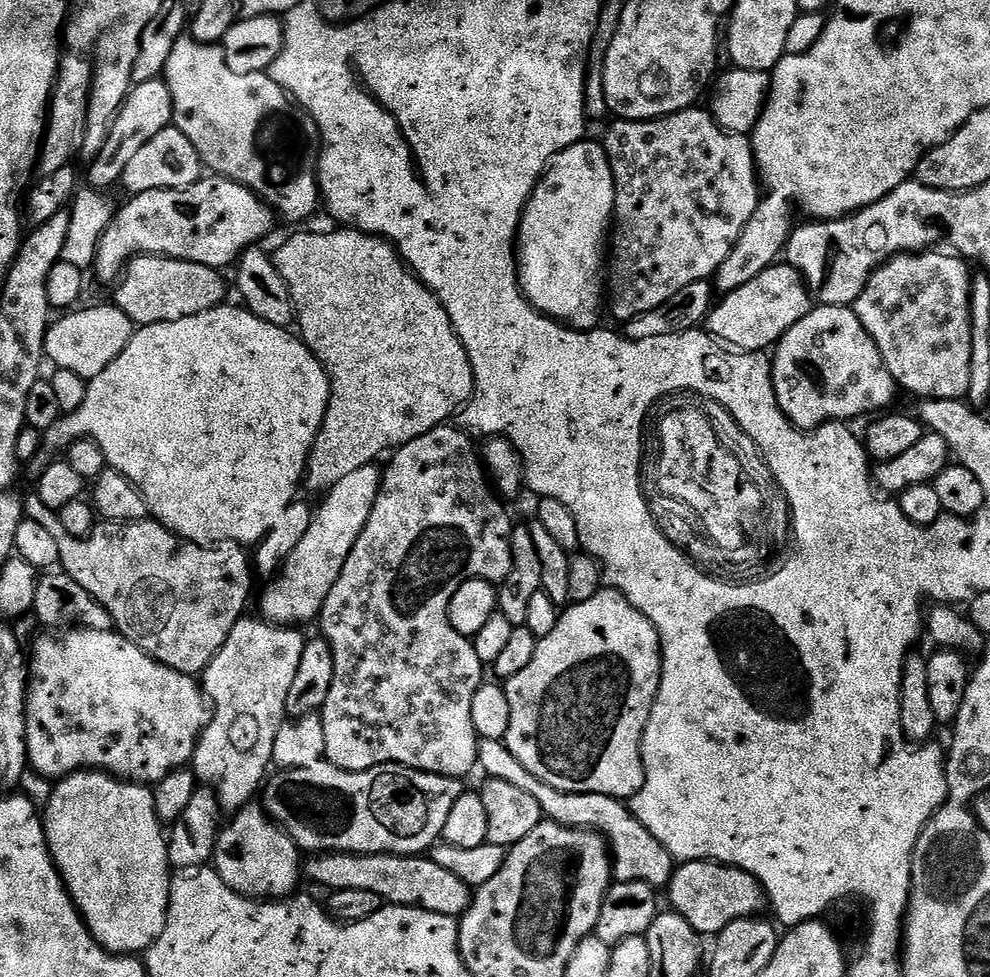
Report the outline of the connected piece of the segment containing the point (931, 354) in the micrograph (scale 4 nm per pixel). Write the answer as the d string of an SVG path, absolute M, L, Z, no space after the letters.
M929 250L892 257L872 273L854 305L857 318L866 326L866 334L874 338L882 354L884 368L890 370L903 391L905 388L916 398L926 400L964 400L970 390L972 276L961 257L947 255L943 256L940 250Z

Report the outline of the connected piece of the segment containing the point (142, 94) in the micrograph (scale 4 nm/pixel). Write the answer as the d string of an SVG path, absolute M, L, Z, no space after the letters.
M163 79L135 85L114 118L110 138L106 138L106 146L102 146L102 150L98 150L96 157L87 165L87 183L97 190L108 190L111 184L119 185L123 181L126 165L134 159L134 154L138 154L138 150L142 150L142 146L146 146L146 142L154 138L154 134L171 124L172 99Z

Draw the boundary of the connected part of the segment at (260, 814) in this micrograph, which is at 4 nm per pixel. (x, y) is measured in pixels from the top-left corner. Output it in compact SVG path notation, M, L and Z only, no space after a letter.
M259 803L241 808L220 829L216 840L214 870L238 895L248 900L271 902L295 893L302 880L302 853L292 838L275 824Z

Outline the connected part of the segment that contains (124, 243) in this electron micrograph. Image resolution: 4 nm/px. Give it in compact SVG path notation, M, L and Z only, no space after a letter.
M205 175L189 188L167 188L135 193L129 204L120 204L110 226L102 234L96 251L94 273L102 283L111 285L119 281L128 261L136 256L165 256L171 260L185 260L207 268L224 270L227 264L235 265L246 249L261 243L263 236L272 232L274 213L260 197L224 176Z

